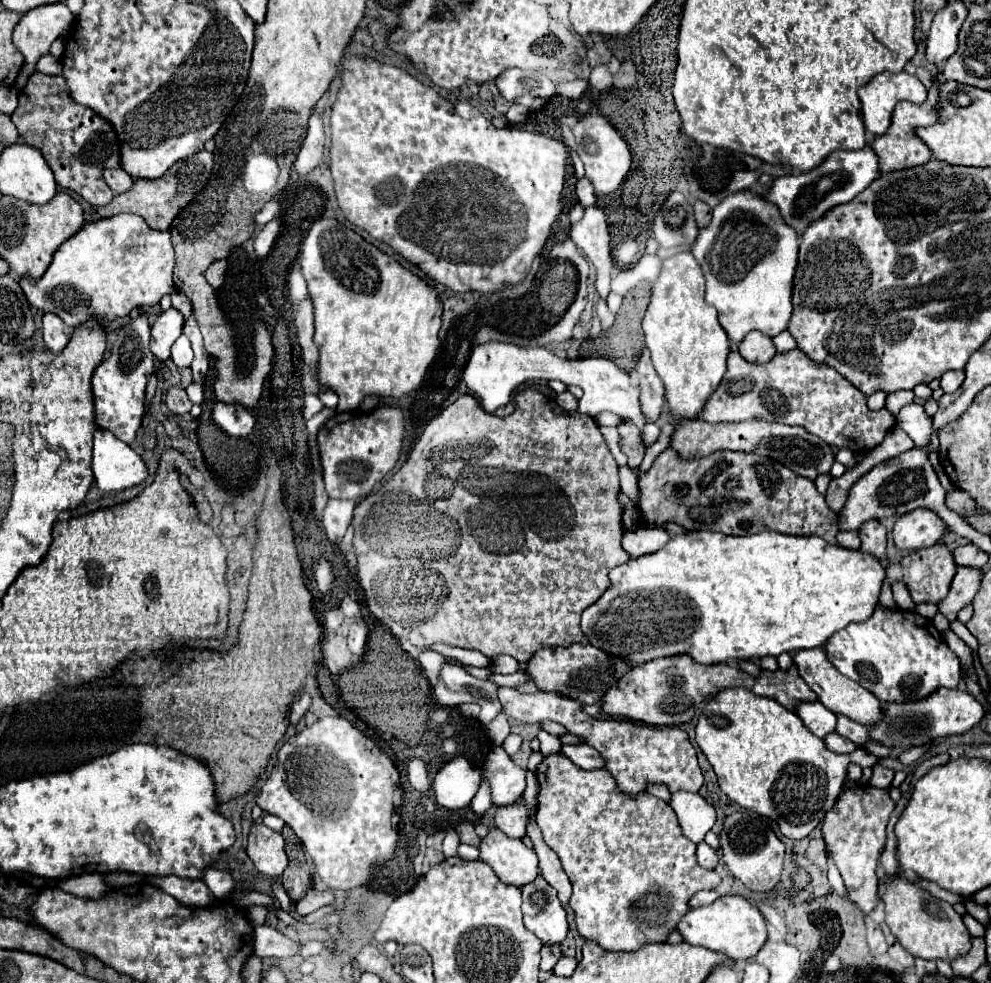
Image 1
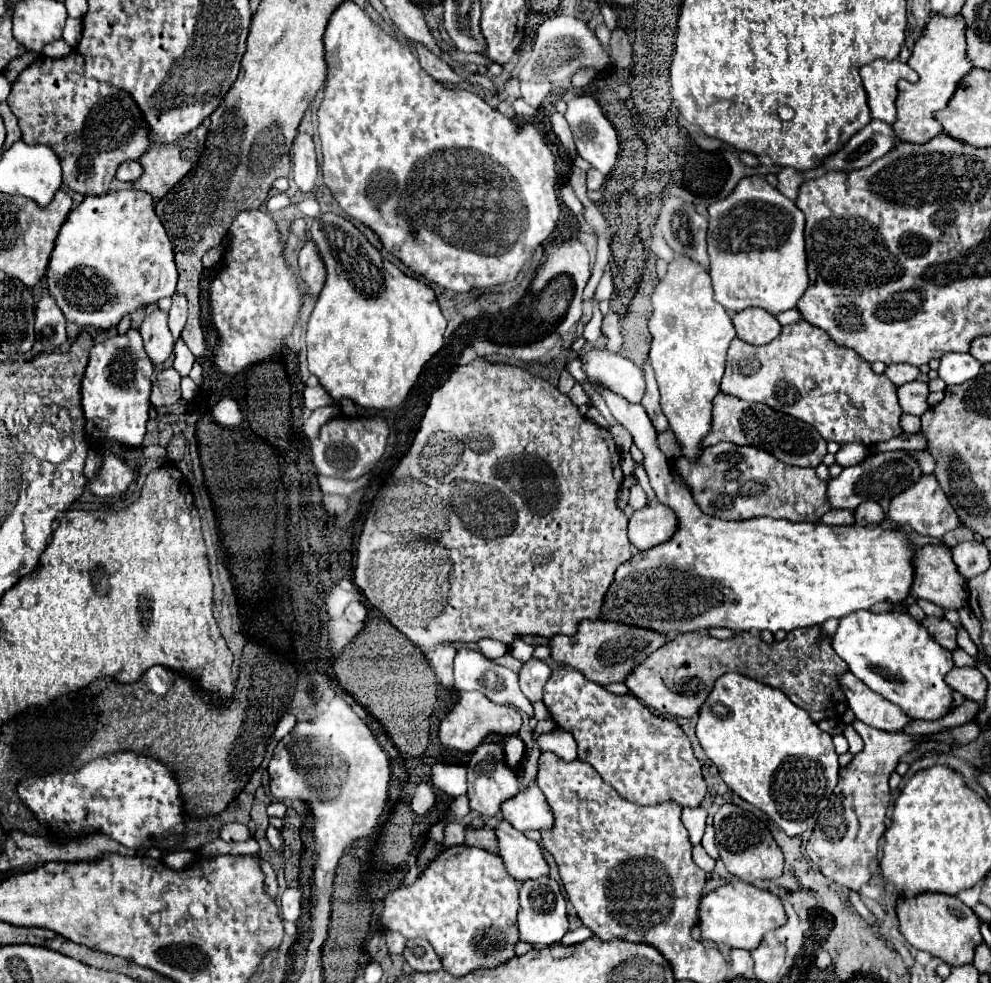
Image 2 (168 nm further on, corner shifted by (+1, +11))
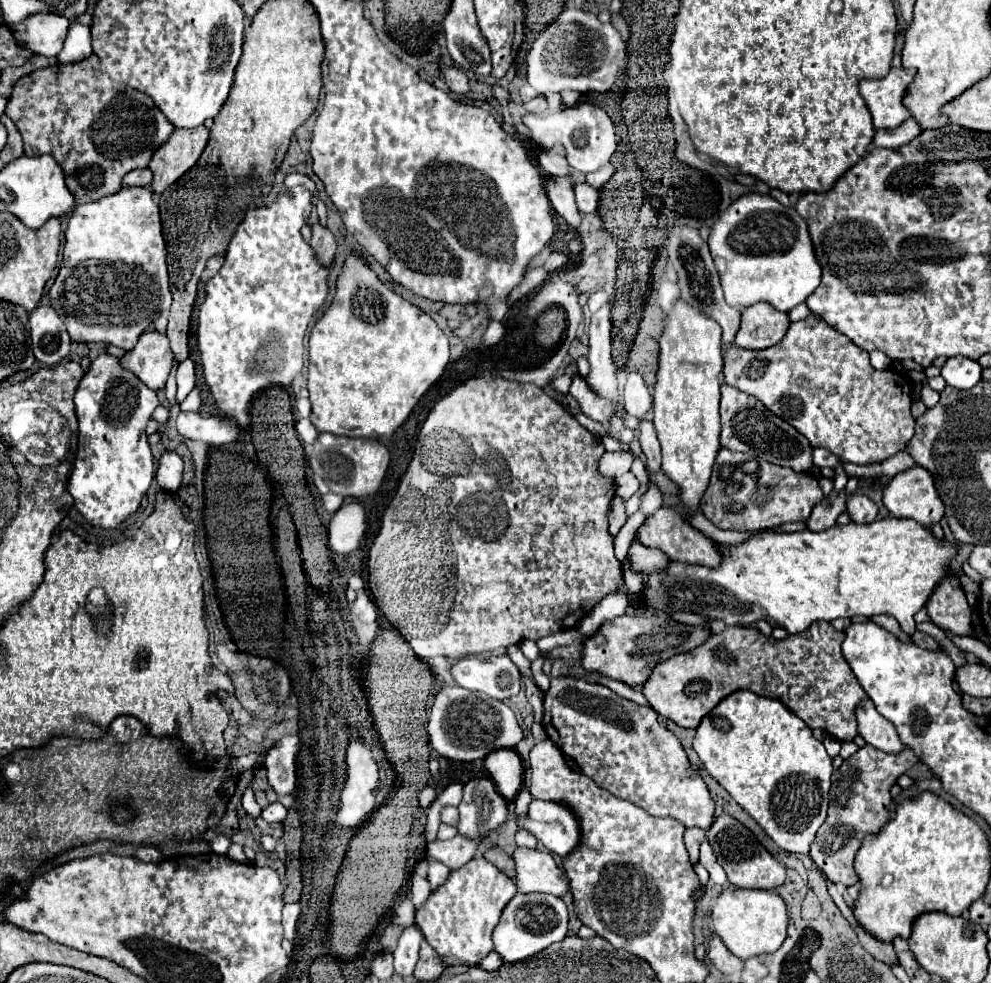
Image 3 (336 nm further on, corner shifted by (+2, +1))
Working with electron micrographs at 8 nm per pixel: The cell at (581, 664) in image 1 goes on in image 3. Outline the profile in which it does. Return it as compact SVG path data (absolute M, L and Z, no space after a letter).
M621 615L613 621L605 621L599 625L597 633L583 643L581 649L581 667L589 673L597 673L609 679L623 681L631 687L639 687L647 681L651 667L657 663L677 655L687 653L703 643L711 635L709 629L687 627L669 617L653 617L653 615Z

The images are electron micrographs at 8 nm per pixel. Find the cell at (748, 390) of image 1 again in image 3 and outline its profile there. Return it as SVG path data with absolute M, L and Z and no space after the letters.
M815 315L791 323L779 345L761 351L749 351L731 345L723 359L727 385L747 395L755 395L769 411L803 433L813 447L825 447L843 461L867 465L889 459L891 455L905 451L907 441L913 437L915 421L911 417L911 377L899 375L893 369L875 371L869 363L867 351L855 347L845 335L839 335Z

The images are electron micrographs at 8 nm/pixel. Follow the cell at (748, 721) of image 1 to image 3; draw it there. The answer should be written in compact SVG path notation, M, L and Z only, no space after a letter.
M747 689L731 693L701 719L693 749L717 783L729 791L729 795L767 831L767 835L781 849L789 853L809 853L809 845L827 817L833 763L823 743L813 737L811 729L793 711L789 711L781 701L755 695Z

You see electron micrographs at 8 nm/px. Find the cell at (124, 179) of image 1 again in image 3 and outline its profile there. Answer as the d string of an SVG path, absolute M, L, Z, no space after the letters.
M135 169L123 177L123 187L147 187L153 179L149 169Z

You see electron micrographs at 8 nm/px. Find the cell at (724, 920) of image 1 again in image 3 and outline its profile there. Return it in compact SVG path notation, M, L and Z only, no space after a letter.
M723 891L711 909L711 919L713 931L719 935L723 945L743 961L761 953L777 951L787 937L787 907L785 901L773 891Z

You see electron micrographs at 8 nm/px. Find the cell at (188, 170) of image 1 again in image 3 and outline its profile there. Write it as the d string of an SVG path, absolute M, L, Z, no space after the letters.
M205 125L197 129L175 129L171 139L155 151L149 169L153 171L151 191L161 195L171 183L175 183L183 173L187 173L201 157L209 139L209 129Z

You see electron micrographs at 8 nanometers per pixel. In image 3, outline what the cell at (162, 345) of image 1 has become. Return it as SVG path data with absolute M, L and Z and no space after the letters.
M145 331L137 345L121 357L121 363L125 369L133 371L149 389L157 391L165 387L173 363L167 335L159 331Z

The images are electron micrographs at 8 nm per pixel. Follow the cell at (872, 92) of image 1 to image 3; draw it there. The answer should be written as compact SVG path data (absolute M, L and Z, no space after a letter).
M891 67L887 77L883 79L861 81L861 95L871 111L875 129L893 129L911 117L909 111L903 107L901 99L913 79L915 69Z

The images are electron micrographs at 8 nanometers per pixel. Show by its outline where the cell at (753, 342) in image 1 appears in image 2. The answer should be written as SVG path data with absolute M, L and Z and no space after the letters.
M752 307L752 309L744 309L744 311L736 313L732 323L734 323L736 335L742 341L752 343L752 345L770 343L782 329L778 319L760 307Z

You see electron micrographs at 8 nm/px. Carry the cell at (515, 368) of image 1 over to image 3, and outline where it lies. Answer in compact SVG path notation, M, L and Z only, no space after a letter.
M631 371L627 377L627 383L623 387L623 401L625 401L625 409L629 415L633 417L647 417L647 411L651 409L651 393L645 385L645 381L641 379L639 373Z

